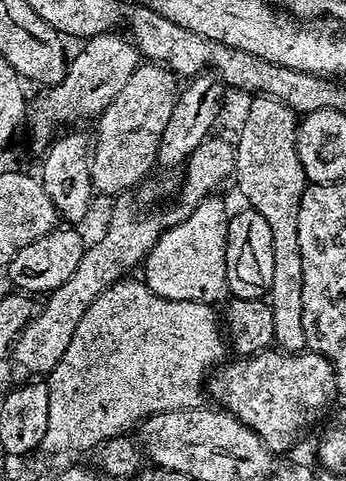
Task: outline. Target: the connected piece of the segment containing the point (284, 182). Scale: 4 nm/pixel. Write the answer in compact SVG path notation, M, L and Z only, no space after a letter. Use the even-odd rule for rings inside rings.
M254 95L253 100L249 104L249 109L245 112L245 121L241 124L241 129L237 132L237 144L235 140L235 147L231 152L231 172L235 177L237 176L237 188L241 191L241 196L245 199L244 203L255 209L259 214L267 220L267 226L271 228L271 238L273 239L273 276L270 278L269 287L267 289L267 303L273 309L273 339L286 352L299 352L306 347L305 335L303 334L303 326L301 325L301 302L299 299L299 289L301 286L301 259L299 258L299 250L297 249L297 222L295 213L297 210L297 203L301 200L301 193L307 187L307 181L303 174L303 166L299 162L299 154L297 153L297 125L299 123L298 117L293 113L287 105L278 100L273 100L270 96Z

